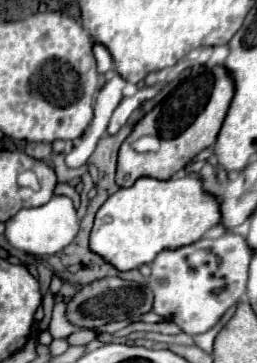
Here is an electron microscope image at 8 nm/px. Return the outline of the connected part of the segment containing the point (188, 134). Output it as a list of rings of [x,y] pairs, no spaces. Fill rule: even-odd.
[[[196,67],[190,71],[190,75],[162,101],[158,103],[148,115],[144,115],[130,137],[122,143],[118,153],[118,171],[116,171],[116,183],[120,187],[134,185],[140,177],[154,177],[154,179],[170,179],[176,171],[184,169],[190,161],[196,159],[200,151],[210,147],[218,131],[222,127],[222,121],[226,117],[226,111],[230,107],[230,101],[234,97],[234,77],[226,67]],[[142,135],[156,135],[162,143],[158,153],[134,153],[130,149],[130,143]]]

